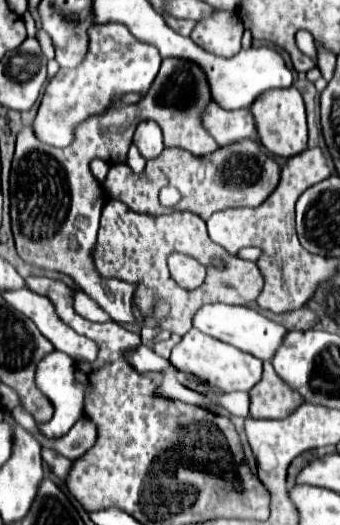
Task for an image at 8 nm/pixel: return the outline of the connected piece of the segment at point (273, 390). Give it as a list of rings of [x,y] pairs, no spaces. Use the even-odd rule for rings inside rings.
[[[264,362],[264,376],[258,384],[266,384],[266,402],[270,402],[270,416],[286,418],[302,404],[302,398],[286,384],[282,384],[282,378],[274,372],[270,362]]]

